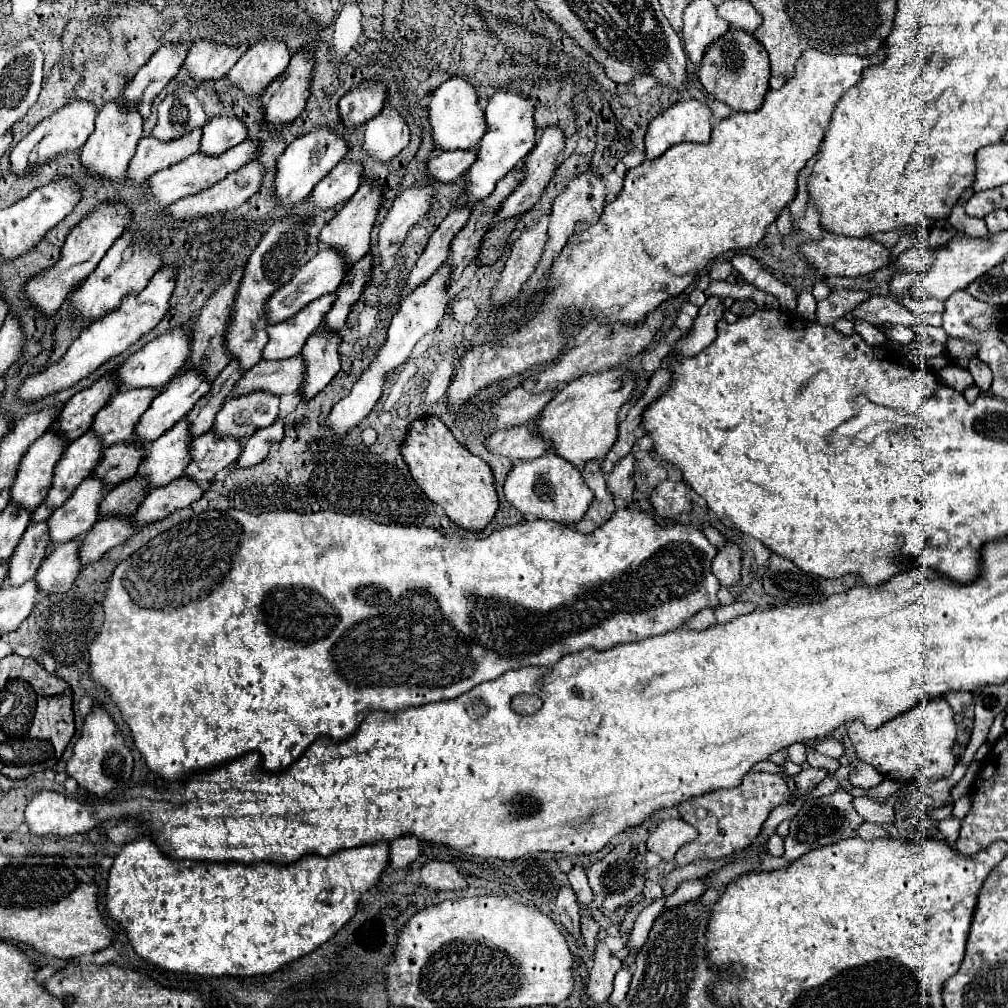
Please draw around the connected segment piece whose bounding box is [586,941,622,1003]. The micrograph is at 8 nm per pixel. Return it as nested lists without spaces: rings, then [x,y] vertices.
[[[598,941],[592,961],[594,961],[594,965],[590,969],[590,981],[588,981],[586,991],[596,1003],[604,1003],[604,1001],[608,1001],[608,997],[612,993],[612,981],[614,981],[616,971],[620,969],[622,961],[616,955],[612,955],[612,951],[608,949],[608,945],[604,941]]]

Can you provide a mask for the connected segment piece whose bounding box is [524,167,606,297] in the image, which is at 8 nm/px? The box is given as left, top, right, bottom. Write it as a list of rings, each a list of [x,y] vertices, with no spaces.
[[[590,167],[590,171],[584,171],[582,175],[576,175],[574,179],[570,179],[570,183],[566,185],[566,189],[556,197],[554,205],[552,205],[552,215],[550,215],[550,227],[548,227],[548,243],[546,243],[546,249],[544,249],[544,255],[536,267],[536,271],[532,273],[532,277],[528,279],[526,287],[524,287],[524,297],[528,297],[530,293],[534,291],[542,291],[546,285],[548,285],[548,279],[546,279],[546,271],[548,267],[552,265],[552,259],[562,251],[562,247],[566,245],[566,239],[574,233],[574,227],[578,221],[586,221],[586,223],[596,223],[600,213],[602,213],[602,207],[606,203],[606,183],[600,175],[596,175]]]

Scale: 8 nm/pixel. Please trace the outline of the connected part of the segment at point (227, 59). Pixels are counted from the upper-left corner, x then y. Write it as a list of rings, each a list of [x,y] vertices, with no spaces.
[[[198,41],[186,53],[182,67],[188,69],[190,79],[194,79],[196,83],[204,83],[210,79],[218,81],[242,57],[246,49],[248,49],[246,45],[242,45],[240,49],[232,49],[210,41]]]

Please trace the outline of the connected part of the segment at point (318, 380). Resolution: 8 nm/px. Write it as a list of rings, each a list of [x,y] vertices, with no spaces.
[[[316,331],[304,343],[300,357],[306,365],[304,383],[300,387],[300,395],[304,399],[312,399],[318,391],[322,391],[332,377],[340,371],[338,367],[338,335],[326,335],[326,331]]]

